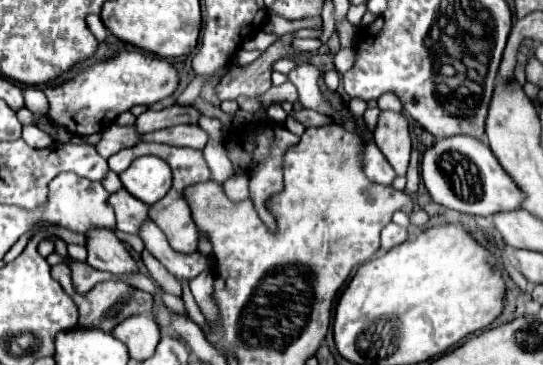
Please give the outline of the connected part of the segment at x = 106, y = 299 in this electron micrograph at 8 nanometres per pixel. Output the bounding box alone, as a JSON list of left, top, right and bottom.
[52,263,152,333]

